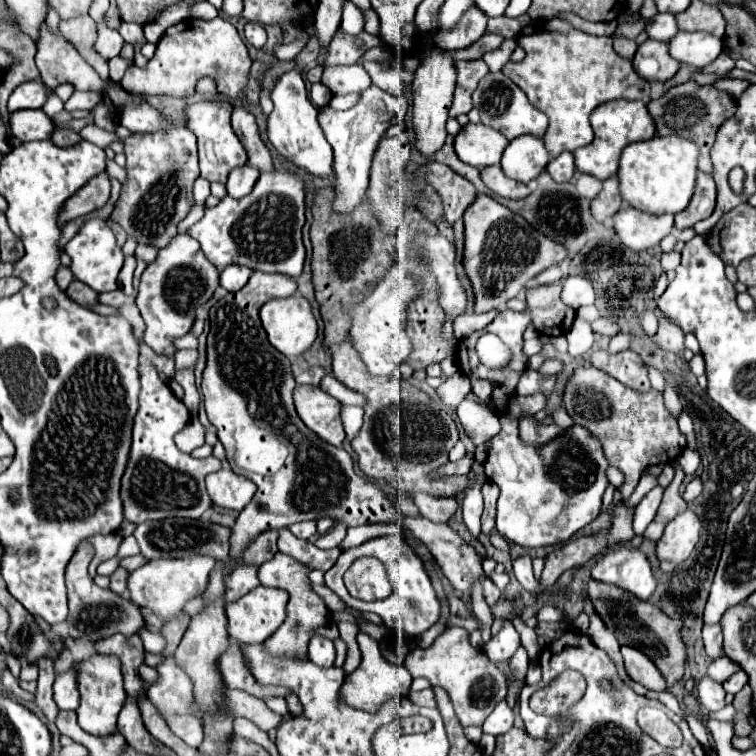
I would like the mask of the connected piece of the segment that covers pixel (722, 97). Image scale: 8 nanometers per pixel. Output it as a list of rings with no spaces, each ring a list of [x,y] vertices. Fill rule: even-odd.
[[[694,81],[676,85],[672,89],[668,89],[662,97],[654,99],[648,103],[648,111],[656,123],[656,131],[658,135],[672,135],[678,133],[682,137],[690,137],[698,147],[700,147],[700,161],[698,161],[698,169],[712,175],[714,167],[712,167],[712,159],[710,159],[710,149],[714,145],[718,127],[722,127],[724,121],[728,121],[730,117],[734,117],[736,113],[736,99],[726,93],[716,89],[714,85],[706,85],[700,87]]]

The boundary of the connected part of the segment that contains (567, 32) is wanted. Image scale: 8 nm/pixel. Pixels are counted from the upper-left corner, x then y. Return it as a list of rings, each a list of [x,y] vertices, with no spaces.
[[[550,19],[550,21],[532,21],[518,35],[518,45],[526,51],[526,57],[518,63],[506,63],[502,73],[512,79],[530,99],[534,107],[548,115],[548,131],[544,135],[546,149],[550,157],[558,157],[562,151],[576,151],[592,143],[594,133],[590,127],[590,113],[604,101],[612,99],[650,99],[650,83],[634,71],[632,63],[618,57],[612,49],[612,37],[594,37],[576,27],[572,27],[566,19]]]

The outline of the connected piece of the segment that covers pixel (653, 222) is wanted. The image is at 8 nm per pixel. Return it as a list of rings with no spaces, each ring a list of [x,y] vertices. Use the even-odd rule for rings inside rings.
[[[630,205],[614,215],[614,229],[632,251],[644,251],[658,245],[674,227],[674,215],[652,215]]]

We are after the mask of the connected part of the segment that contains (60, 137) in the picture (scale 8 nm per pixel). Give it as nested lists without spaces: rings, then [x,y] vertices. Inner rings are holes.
[[[56,129],[56,131],[52,133],[52,137],[50,137],[50,141],[52,141],[56,147],[62,147],[62,149],[68,149],[68,147],[76,145],[80,139],[82,139],[82,137],[80,137],[78,133],[70,131],[70,129],[66,129],[66,131]]]

